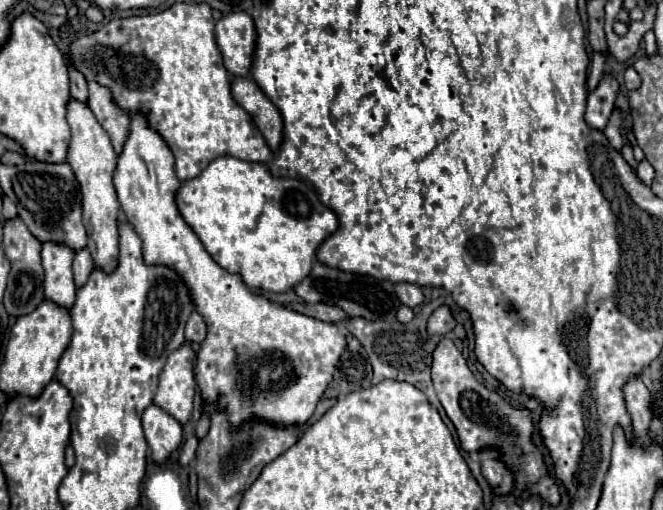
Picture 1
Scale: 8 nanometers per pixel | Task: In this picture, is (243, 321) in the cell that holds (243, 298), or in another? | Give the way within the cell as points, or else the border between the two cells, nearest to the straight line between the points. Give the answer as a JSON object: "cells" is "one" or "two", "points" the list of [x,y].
{"cells":"one","points":[[247,310]]}

